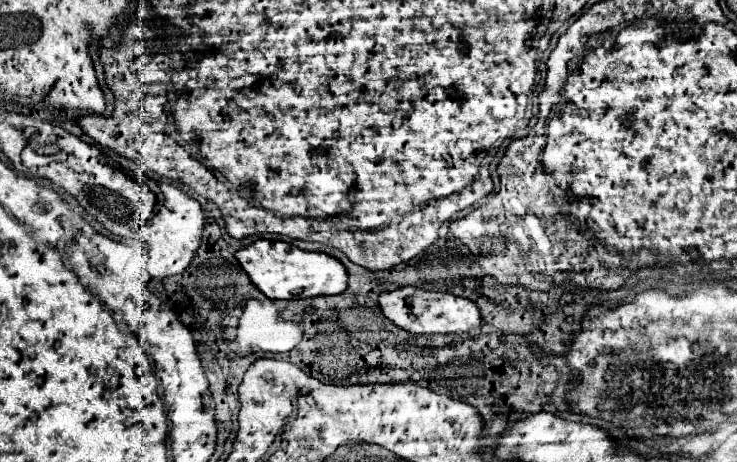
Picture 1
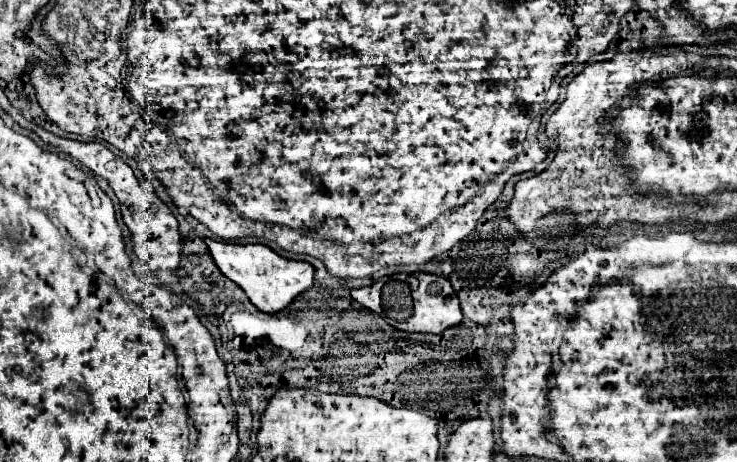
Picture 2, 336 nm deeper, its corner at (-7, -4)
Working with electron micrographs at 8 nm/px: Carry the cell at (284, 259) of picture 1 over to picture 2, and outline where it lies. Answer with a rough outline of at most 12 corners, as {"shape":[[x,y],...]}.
{"shape":[[205,240],[219,270],[267,314],[315,282],[263,244]]}

